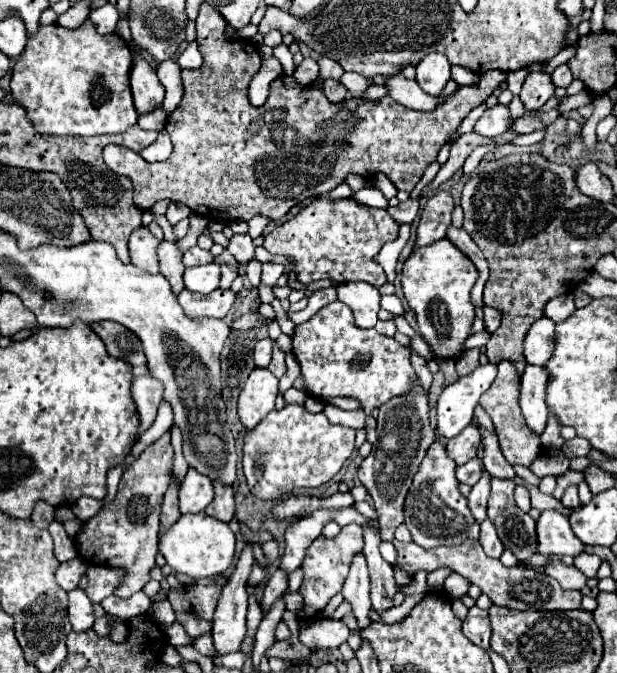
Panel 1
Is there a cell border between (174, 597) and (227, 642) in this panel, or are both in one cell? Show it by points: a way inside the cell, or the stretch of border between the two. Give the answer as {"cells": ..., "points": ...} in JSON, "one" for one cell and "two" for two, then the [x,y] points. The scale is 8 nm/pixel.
{"cells":"two","points":[[211,631],[213,626],[213,615],[215,615],[215,607],[217,606],[222,588],[227,584],[227,579]]}

